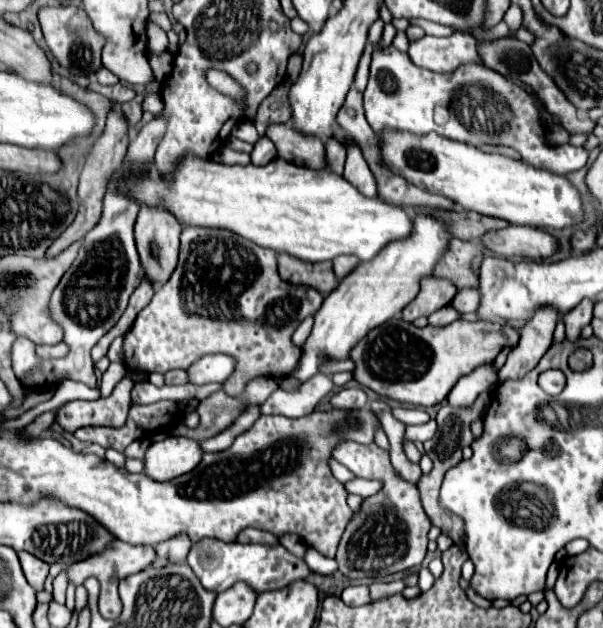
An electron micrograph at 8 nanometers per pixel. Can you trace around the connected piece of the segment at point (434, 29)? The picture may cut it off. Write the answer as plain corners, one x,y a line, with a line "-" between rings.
420,18
410,20
410,24
416,24
416,26
424,28
424,32
426,32
426,34
430,34
430,36
450,36
452,32
456,32
456,30
454,30
454,28
450,28
450,26
434,24
434,22
430,22
430,20
420,20

